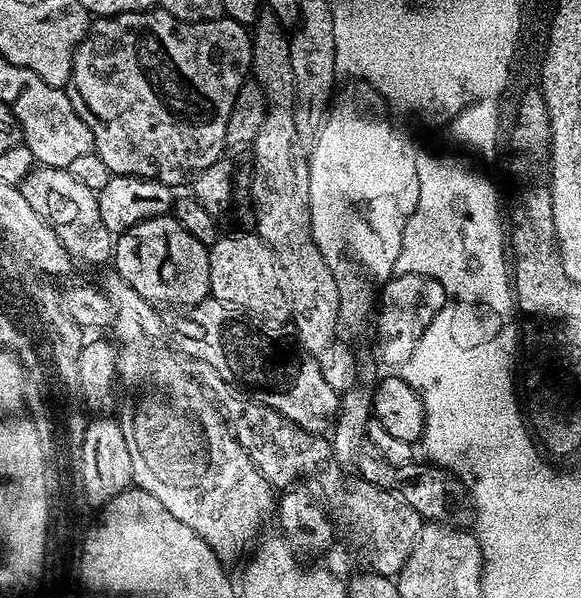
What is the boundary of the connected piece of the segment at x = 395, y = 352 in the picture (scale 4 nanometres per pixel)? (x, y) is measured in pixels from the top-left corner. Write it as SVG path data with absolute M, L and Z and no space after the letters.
M406 271L392 276L391 280L382 286L381 296L377 301L377 312L373 317L380 359L392 367L403 365L405 359L413 355L413 347L417 347L423 330L429 323L433 323L433 319L447 299L448 295L441 287L441 283L437 283L437 279Z

